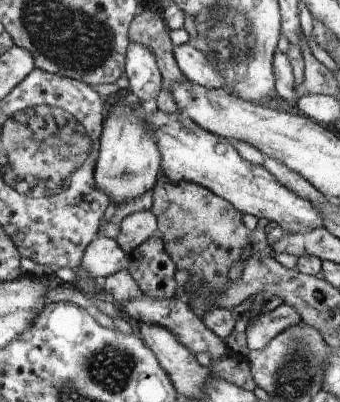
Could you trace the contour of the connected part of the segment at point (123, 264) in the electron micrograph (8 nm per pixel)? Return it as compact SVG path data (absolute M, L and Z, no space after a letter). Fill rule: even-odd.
M101 235L88 245L81 266L85 266L88 272L103 280L121 270L129 270L130 265L130 255L127 255L120 243Z

